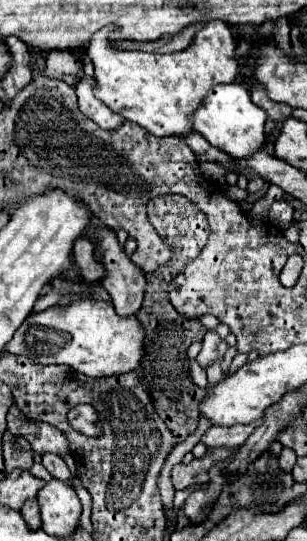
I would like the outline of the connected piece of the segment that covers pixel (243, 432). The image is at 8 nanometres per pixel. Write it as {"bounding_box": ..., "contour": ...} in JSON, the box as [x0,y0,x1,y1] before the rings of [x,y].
{"bounding_box":[203,420,261,448],"contour":[[[255,420],[251,424],[239,424],[239,426],[211,426],[205,434],[203,434],[203,444],[207,448],[217,448],[217,446],[223,446],[223,448],[235,448],[235,446],[241,446],[247,436],[261,424],[261,420]]]}

